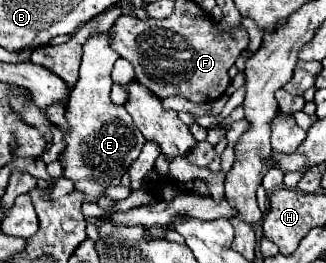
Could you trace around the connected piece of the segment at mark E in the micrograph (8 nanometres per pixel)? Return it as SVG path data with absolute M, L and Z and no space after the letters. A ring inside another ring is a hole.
M91 31L91 37L83 45L79 81L69 93L65 115L69 121L69 131L65 133L67 149L61 161L65 167L65 177L75 181L75 189L85 195L85 201L97 201L101 193L111 185L111 181L139 157L145 145L145 137L133 125L127 109L113 105L109 97L113 85L111 69L117 59L119 55L115 55L115 51L111 49L111 31Z

